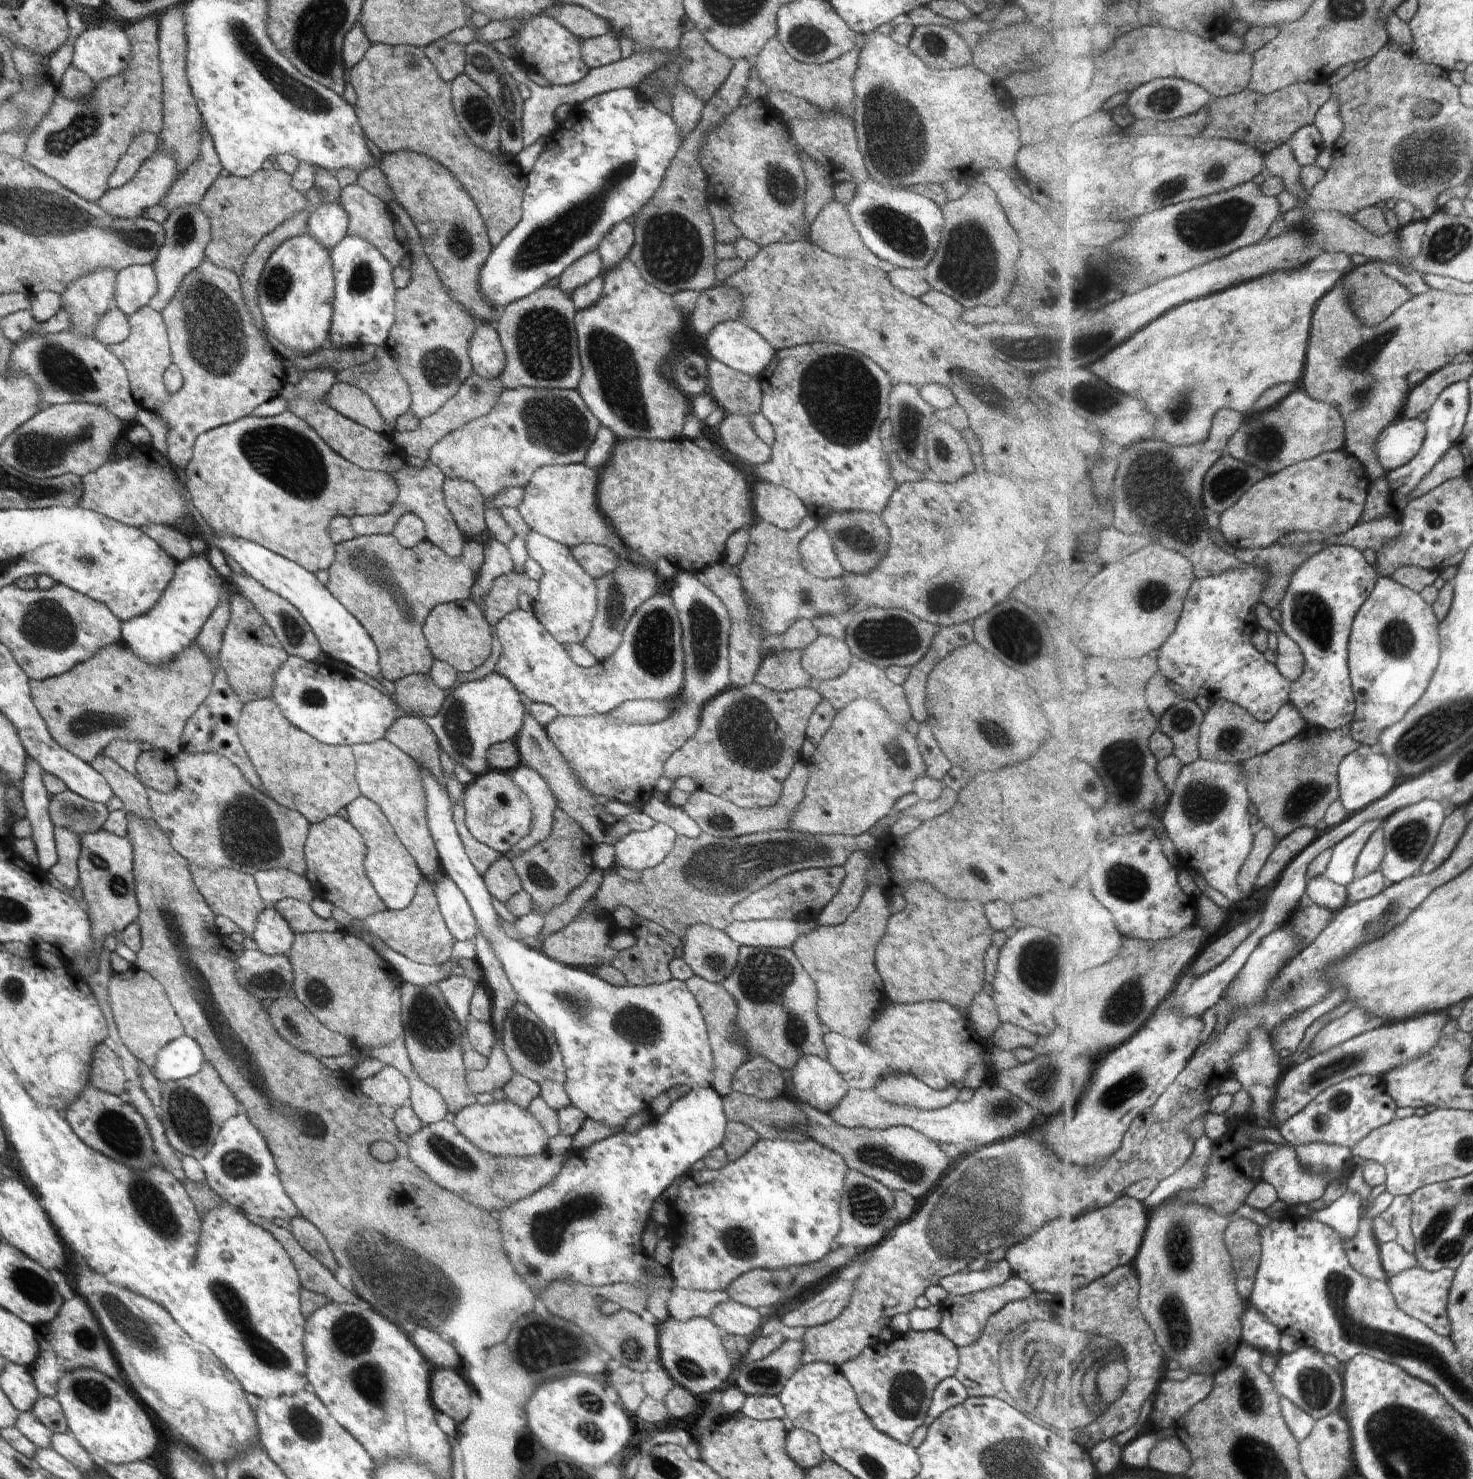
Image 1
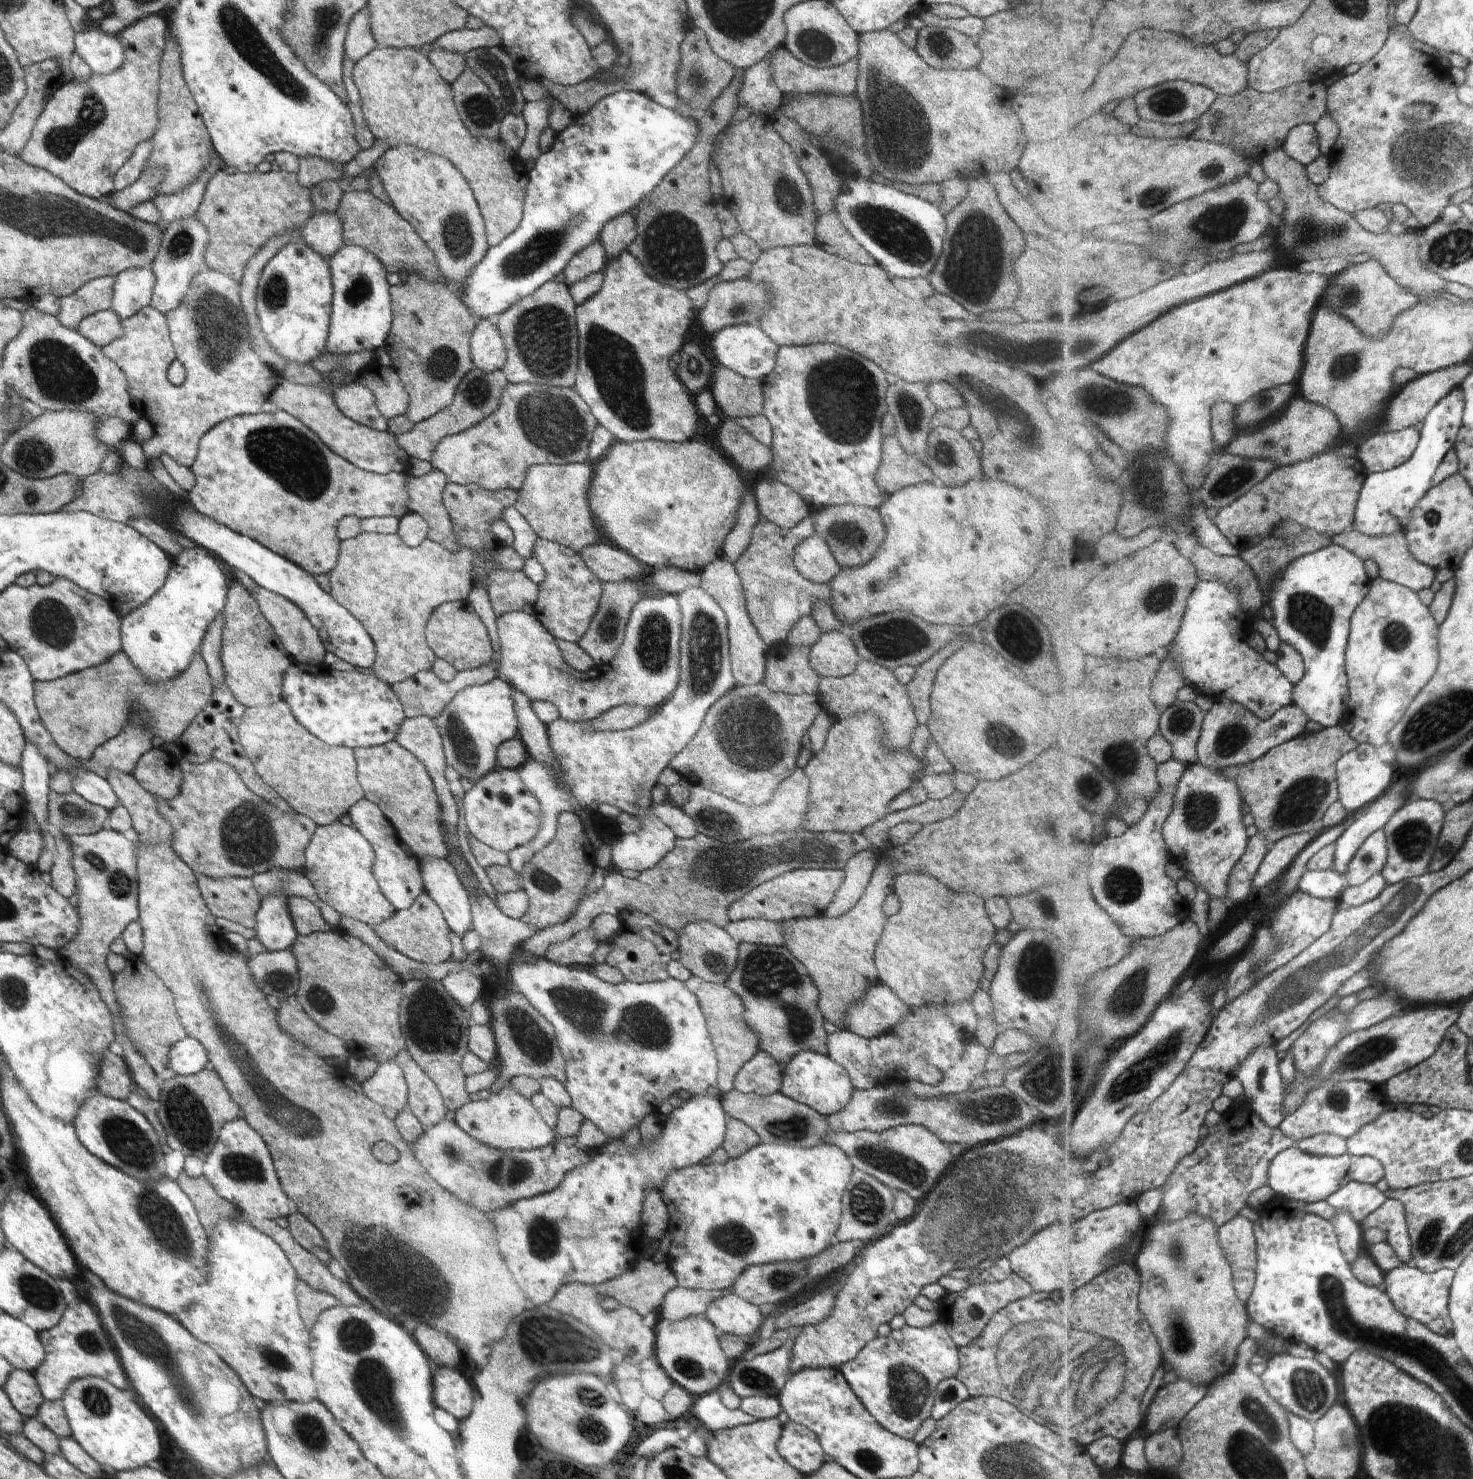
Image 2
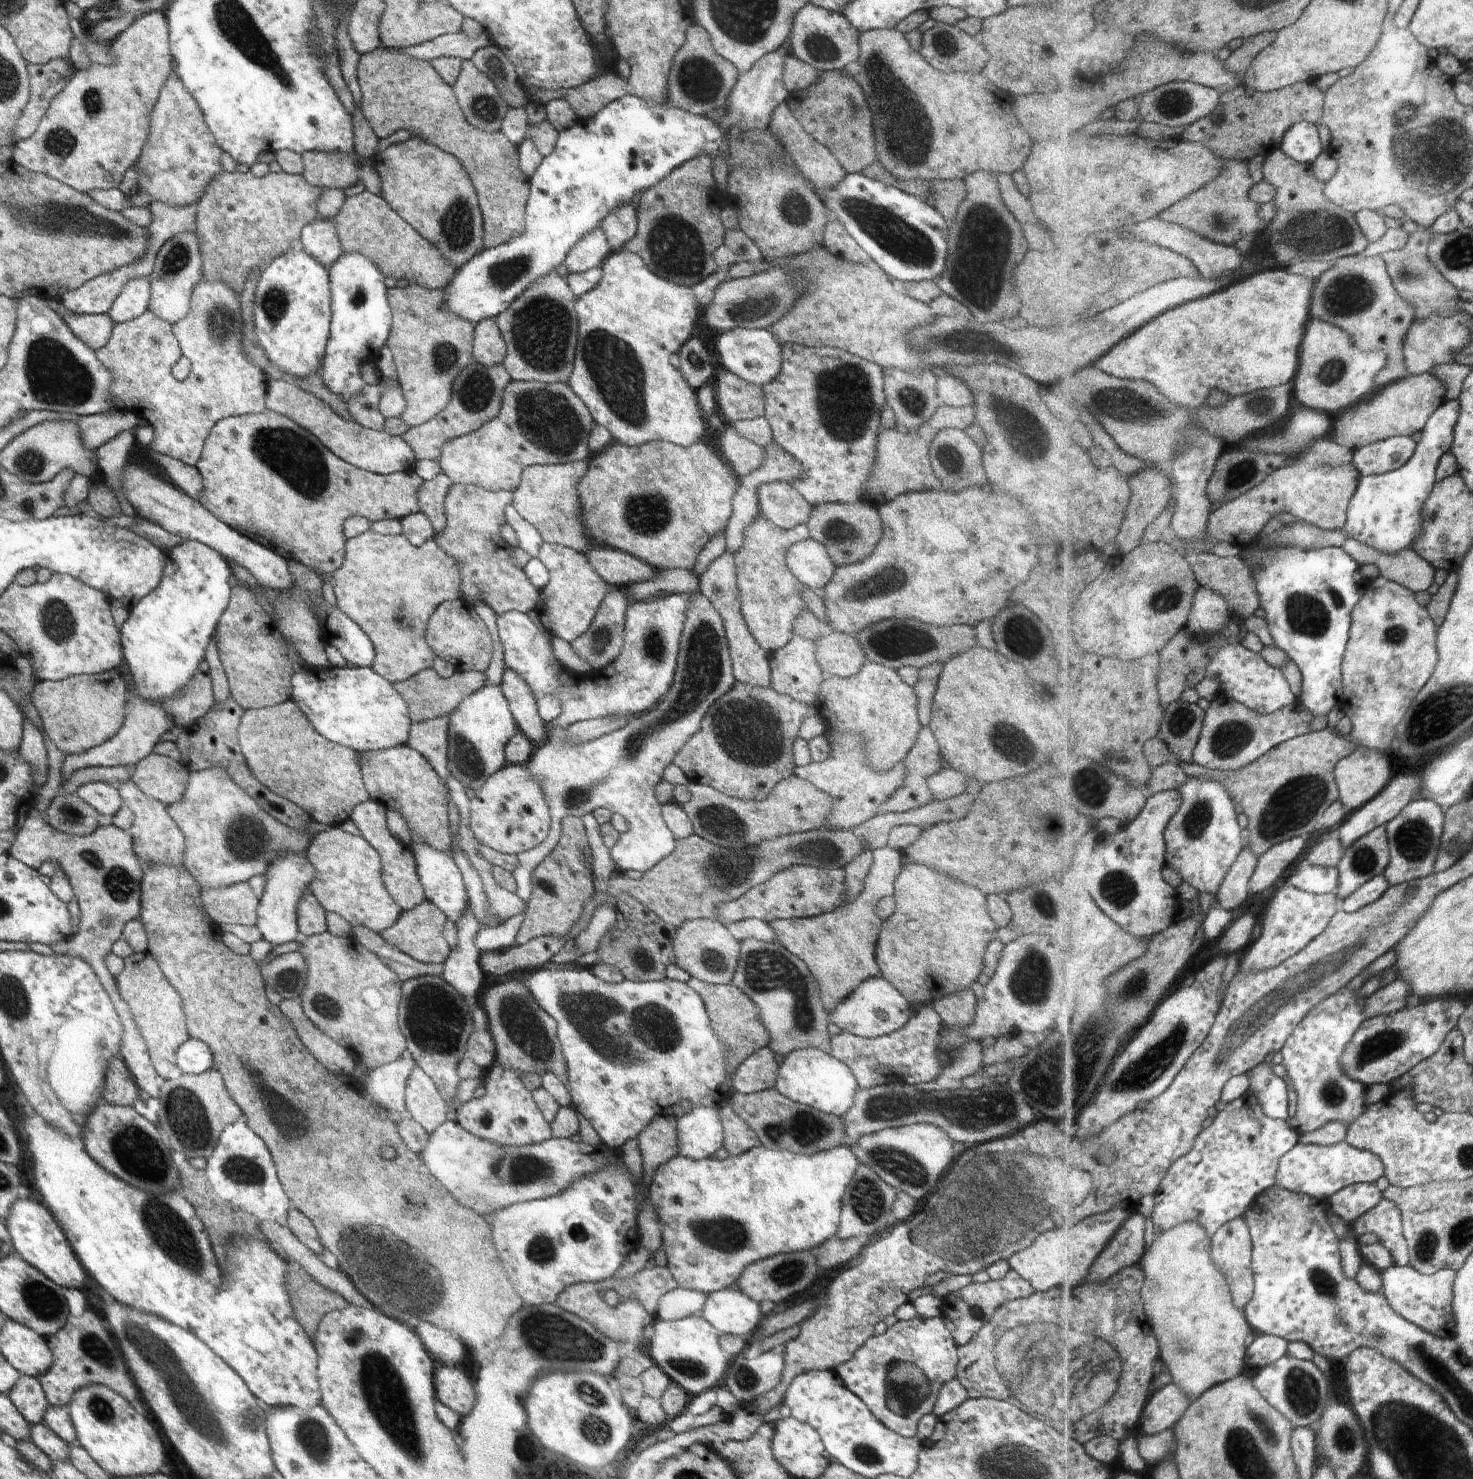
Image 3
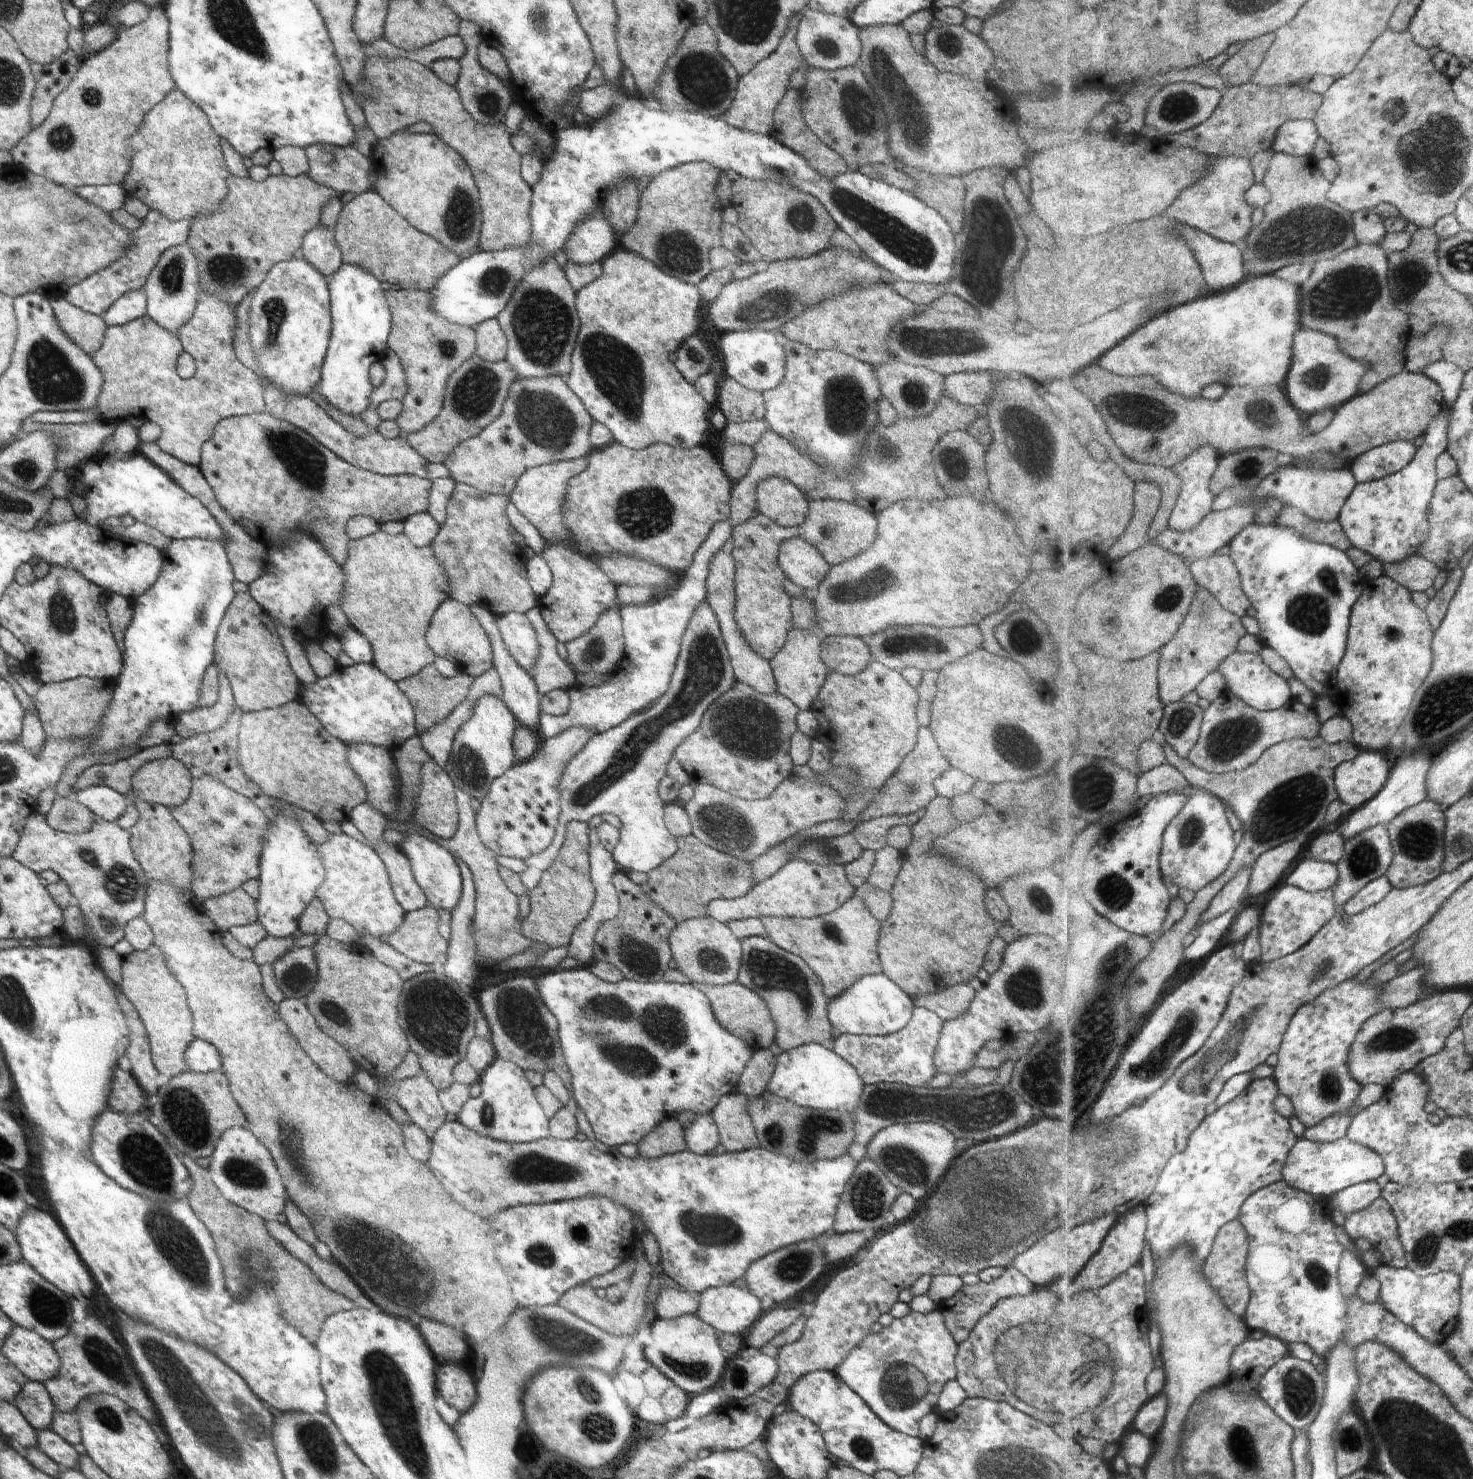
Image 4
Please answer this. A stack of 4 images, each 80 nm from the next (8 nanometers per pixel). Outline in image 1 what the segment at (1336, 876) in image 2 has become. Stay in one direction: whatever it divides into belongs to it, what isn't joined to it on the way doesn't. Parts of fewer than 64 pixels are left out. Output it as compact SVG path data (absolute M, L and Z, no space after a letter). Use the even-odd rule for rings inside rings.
M1316 876L1308 882L1307 894L1316 902L1334 912L1350 904L1350 892L1346 885L1338 884L1326 876Z

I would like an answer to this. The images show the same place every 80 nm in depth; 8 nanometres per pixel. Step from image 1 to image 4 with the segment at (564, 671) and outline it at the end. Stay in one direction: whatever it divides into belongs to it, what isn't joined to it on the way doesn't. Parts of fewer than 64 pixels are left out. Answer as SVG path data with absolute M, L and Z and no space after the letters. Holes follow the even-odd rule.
M720 520L720 522L714 524L708 538L706 538L706 541L698 548L693 558L691 565L692 572L684 574L682 582L678 585L676 592L674 592L672 596L666 596L662 598L662 600L652 602L651 604L621 606L619 612L623 625L624 651L618 665L612 668L612 672L608 672L609 678L607 681L604 681L602 686L590 688L576 684L566 689L566 694L568 694L568 700L570 702L568 712L560 717L541 716L539 718L537 735L541 740L559 736L564 730L568 730L568 728L572 728L572 726L588 726L588 728L594 728L597 733L611 730L628 720L632 714L648 709L664 696L668 691L672 674L674 673L675 665L678 661L682 636L684 632L686 632L688 622L690 622L690 618L694 616L698 604L702 604L702 602L706 600L705 581L709 574L710 560L712 560L712 558L720 552L720 548L723 548L724 544L731 539L733 528L729 520ZM518 612L505 613L496 620L498 632L506 650L510 652L512 660L528 676L532 676L532 668L536 666L536 658L540 656L540 646L536 637L536 630L528 621L525 614Z

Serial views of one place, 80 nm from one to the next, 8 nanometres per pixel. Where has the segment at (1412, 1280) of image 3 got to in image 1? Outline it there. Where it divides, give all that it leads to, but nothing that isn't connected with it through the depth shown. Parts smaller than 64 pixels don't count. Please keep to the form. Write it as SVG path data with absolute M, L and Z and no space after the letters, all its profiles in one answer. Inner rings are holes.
M1420 1265L1418 1268L1412 1268L1412 1270L1406 1270L1406 1272L1398 1274L1398 1276L1394 1276L1389 1281L1389 1284L1392 1286L1394 1297L1404 1312L1430 1325L1441 1336L1451 1337L1453 1334L1453 1326L1449 1312L1449 1302L1456 1276L1457 1271L1452 1268L1432 1271Z

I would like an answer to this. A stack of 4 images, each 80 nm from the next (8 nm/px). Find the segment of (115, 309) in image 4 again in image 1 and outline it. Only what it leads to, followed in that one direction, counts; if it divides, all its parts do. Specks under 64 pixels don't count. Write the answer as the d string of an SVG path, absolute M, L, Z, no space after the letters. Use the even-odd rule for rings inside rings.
M133 265L116 274L116 308L130 317L147 306L158 292L158 282L152 265Z

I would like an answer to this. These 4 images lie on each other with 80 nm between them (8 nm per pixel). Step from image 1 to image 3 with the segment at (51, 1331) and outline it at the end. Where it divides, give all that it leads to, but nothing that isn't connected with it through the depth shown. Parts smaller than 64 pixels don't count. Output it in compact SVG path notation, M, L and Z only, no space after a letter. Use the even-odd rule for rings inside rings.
M89 1308L79 1317L68 1314L64 1328L55 1335L44 1337L53 1356L52 1366L38 1378L52 1407L66 1407L72 1392L90 1384L104 1384L118 1392L124 1400L142 1409L143 1402L113 1336L104 1329L102 1321Z

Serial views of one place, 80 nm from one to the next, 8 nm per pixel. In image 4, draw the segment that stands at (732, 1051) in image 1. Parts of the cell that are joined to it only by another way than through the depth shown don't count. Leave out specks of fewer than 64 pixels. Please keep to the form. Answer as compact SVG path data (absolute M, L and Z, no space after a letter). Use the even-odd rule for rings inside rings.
M691 983L696 990L700 990L708 998L712 1012L714 1012L716 1020L720 1022L720 1028L724 1028L726 1032L734 1034L736 1038L740 1038L744 1044L753 1046L754 1049L768 1049L773 1043L775 1030L772 1018L768 1014L768 1006L764 1004L764 1000L760 1000L760 996L756 996L756 992L750 992L748 988L744 988L738 983L724 986Z

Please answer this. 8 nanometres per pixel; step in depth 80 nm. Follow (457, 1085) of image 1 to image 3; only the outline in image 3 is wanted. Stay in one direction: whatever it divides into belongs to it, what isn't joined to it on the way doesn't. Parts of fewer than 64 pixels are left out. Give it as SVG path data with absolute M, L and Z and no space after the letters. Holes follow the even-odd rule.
M425 975L422 977L417 977L416 979L411 979L408 981L404 981L401 984L401 1000L399 1005L399 1018L398 1018L398 1027L400 1028L400 1031L403 1033L403 1036L406 1038L407 1043L407 1054L410 1055L412 1060L415 1062L415 1064L432 1080L432 1083L436 1086L436 1089L438 1090L438 1093L440 1094L440 1097L446 1104L450 1102L450 1108L452 1108L452 1102L456 1102L456 1098L458 1098L458 1086L461 1082L461 1079L459 1078L457 1069L460 1065L460 1062L465 1058L465 1053L467 1050L467 1043L470 1039L470 1036L472 1035L472 1032L475 1030L473 1028L472 1024L472 1006L468 1006L468 1002L450 986L450 984L446 984L442 978L439 976L431 976L431 975Z

